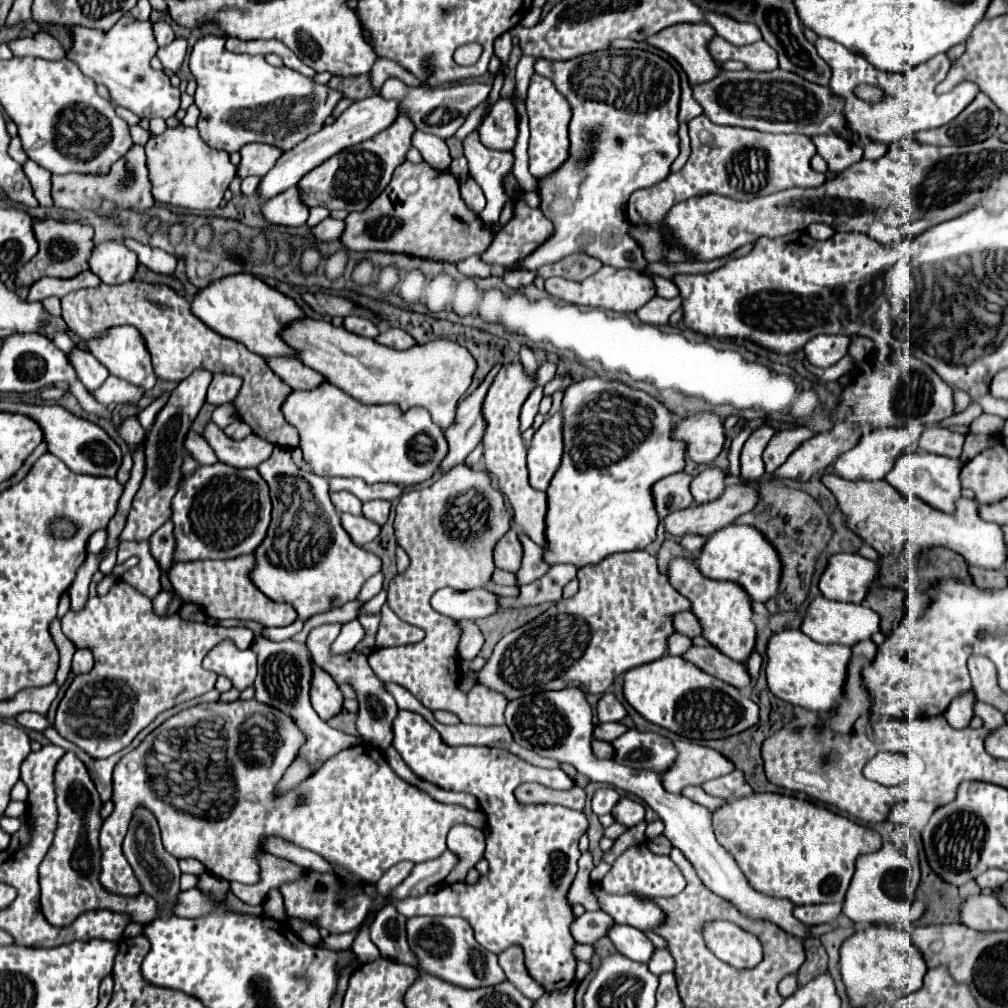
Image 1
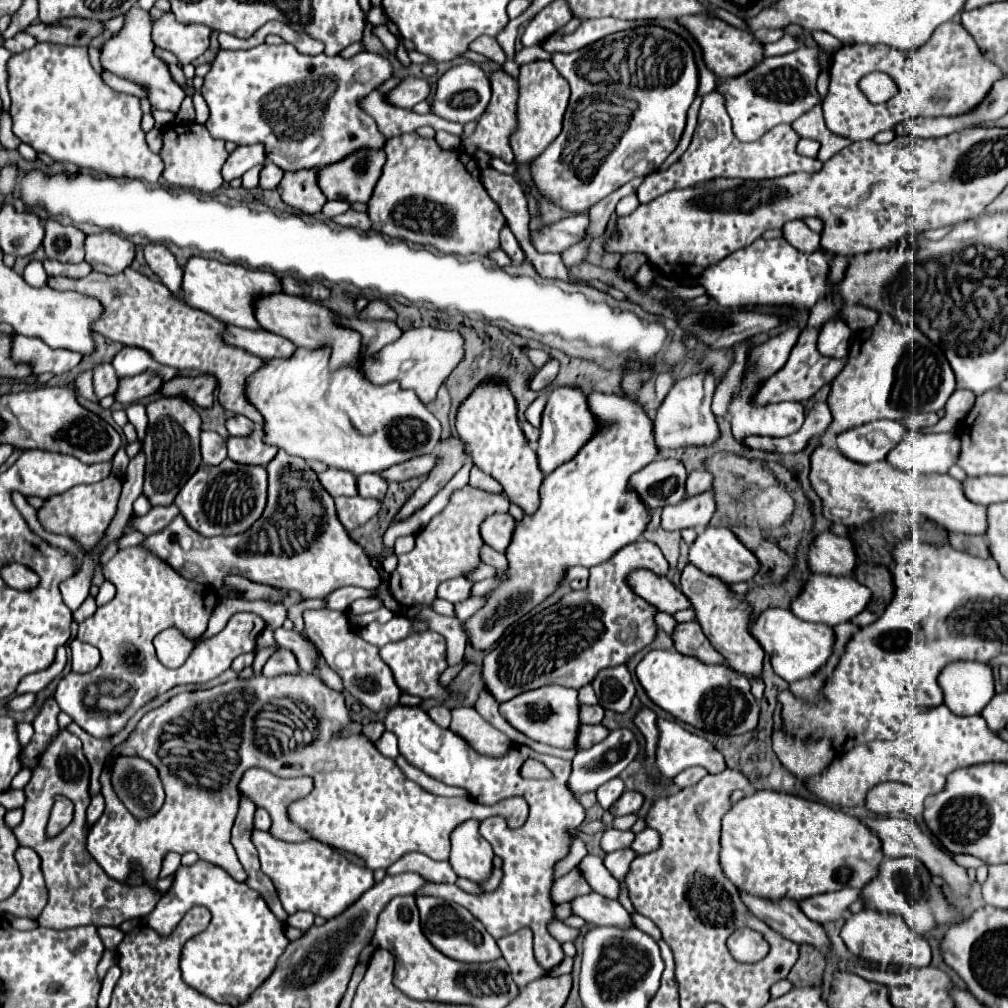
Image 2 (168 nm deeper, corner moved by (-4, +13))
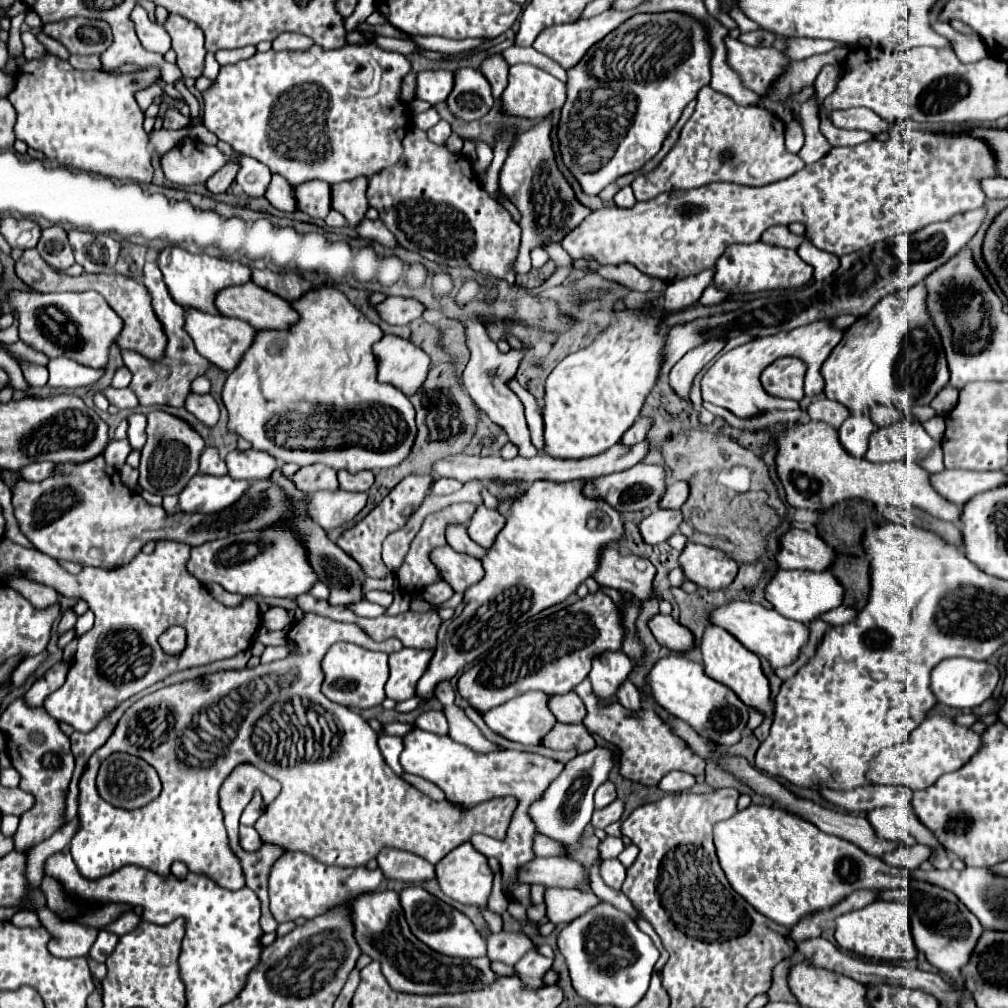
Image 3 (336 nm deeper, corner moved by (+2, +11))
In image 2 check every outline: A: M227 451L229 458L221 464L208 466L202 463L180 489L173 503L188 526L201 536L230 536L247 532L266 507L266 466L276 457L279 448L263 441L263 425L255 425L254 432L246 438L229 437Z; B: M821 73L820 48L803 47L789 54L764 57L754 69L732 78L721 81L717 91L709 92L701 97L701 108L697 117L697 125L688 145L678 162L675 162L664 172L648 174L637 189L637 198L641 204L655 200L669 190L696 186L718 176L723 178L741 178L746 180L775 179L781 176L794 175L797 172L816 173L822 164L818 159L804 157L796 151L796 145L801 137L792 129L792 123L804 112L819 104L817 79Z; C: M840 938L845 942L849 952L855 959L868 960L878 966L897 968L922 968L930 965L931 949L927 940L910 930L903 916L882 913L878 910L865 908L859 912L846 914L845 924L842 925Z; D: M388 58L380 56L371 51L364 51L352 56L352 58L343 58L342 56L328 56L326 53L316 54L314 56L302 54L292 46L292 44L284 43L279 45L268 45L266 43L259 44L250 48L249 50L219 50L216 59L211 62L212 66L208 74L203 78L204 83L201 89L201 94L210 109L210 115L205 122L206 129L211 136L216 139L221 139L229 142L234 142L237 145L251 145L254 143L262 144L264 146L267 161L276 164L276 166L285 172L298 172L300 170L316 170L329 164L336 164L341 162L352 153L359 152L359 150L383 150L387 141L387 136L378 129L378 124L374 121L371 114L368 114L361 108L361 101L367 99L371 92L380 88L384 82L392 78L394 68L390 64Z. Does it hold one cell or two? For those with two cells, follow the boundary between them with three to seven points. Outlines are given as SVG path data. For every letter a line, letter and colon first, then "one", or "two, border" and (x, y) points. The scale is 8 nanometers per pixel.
A: two, border (229, 457), (238, 463), (263, 465), (265, 467)
B: two, border (716, 91), (724, 99), (731, 130), (739, 141), (753, 141), (779, 123), (791, 125)
C: one
D: one

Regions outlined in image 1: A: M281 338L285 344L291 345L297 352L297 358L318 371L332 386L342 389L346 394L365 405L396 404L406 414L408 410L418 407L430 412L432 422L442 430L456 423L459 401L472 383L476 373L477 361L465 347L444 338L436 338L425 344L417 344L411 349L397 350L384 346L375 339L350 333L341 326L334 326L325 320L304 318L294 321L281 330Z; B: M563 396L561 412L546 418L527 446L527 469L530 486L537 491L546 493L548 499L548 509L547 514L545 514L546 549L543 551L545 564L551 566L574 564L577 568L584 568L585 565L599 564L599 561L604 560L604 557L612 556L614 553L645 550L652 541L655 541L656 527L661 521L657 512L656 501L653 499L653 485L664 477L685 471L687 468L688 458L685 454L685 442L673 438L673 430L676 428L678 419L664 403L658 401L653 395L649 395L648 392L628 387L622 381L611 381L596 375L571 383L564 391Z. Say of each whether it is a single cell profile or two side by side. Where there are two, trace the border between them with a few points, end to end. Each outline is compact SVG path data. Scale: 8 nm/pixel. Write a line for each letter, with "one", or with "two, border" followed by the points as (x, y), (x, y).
A: one
B: two, border (561, 412), (562, 454), (558, 468), (551, 476), (546, 492)

